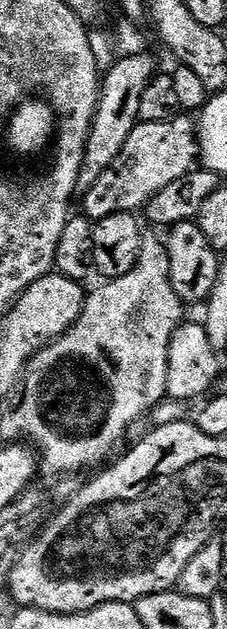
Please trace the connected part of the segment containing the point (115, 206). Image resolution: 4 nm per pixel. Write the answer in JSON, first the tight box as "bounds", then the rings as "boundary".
{"bounds":[83,115,200,223],"boundary":[[[173,115],[168,120],[160,122],[140,121],[134,127],[134,131],[130,131],[130,139],[126,139],[126,147],[122,147],[118,159],[114,159],[114,163],[110,163],[110,167],[106,167],[102,179],[98,179],[98,183],[94,183],[94,187],[90,187],[90,191],[83,194],[83,216],[95,223],[110,215],[135,214],[136,209],[143,210],[154,199],[154,195],[158,195],[158,191],[162,191],[164,187],[170,187],[170,183],[174,183],[174,179],[182,179],[182,175],[191,173],[193,169],[197,168],[200,155],[200,145],[197,141],[197,122],[193,118],[188,118],[191,116],[180,116]]]}

